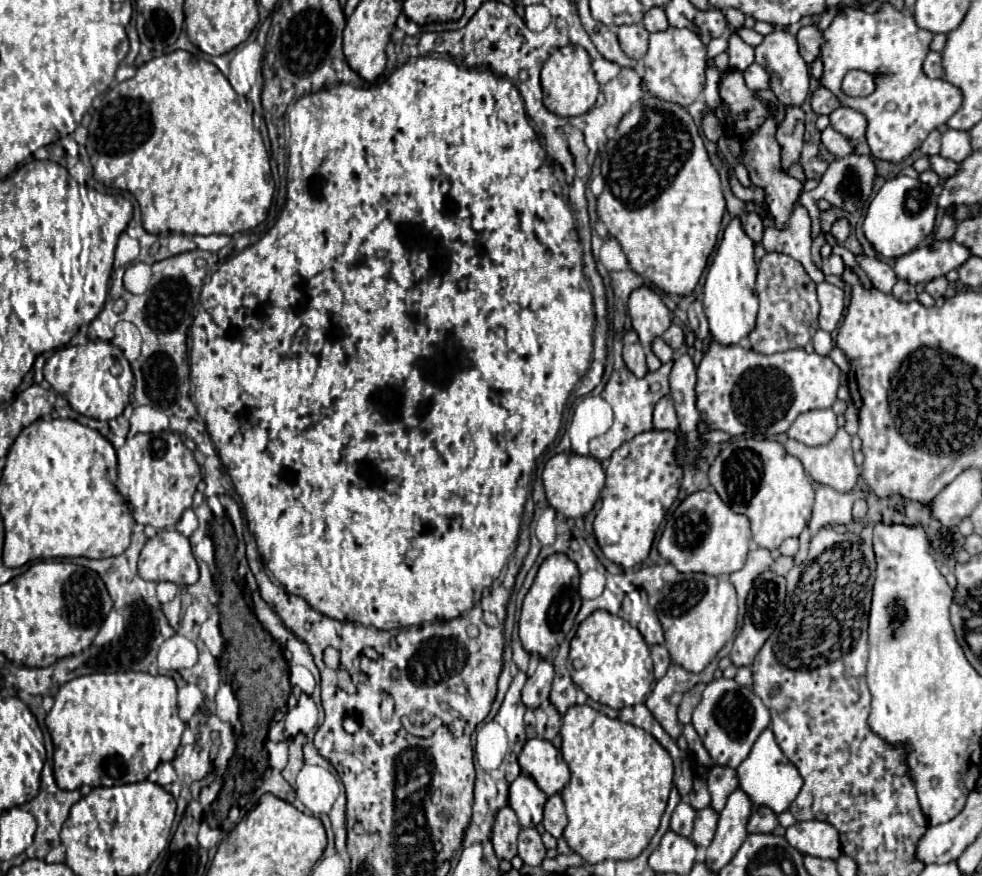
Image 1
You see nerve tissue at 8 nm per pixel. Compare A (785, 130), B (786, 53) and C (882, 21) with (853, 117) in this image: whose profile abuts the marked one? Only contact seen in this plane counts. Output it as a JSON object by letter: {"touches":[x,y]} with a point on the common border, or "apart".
{"A":"apart","B":"apart","C":{"touches":[861,114]}}

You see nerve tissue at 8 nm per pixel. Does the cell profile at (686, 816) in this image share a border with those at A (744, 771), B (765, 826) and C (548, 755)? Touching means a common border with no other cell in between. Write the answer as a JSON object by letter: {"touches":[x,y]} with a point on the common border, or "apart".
{"A":"apart","B":"apart","C":"apart"}

